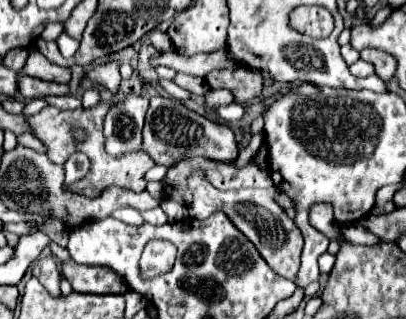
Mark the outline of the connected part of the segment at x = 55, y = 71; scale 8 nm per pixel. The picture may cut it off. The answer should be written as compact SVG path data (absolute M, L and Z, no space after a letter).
M28 47L28 59L22 71L18 71L18 75L30 75L42 81L56 81L56 83L70 81L70 69L48 61L36 47Z

